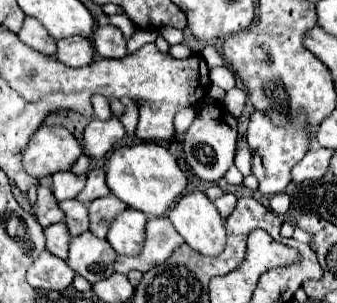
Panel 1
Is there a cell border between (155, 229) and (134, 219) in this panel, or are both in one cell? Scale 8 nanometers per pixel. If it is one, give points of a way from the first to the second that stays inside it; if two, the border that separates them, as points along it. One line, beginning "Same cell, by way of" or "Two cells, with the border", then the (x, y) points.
Two cells, with the border (117, 255), (137, 256), (142, 251), (143, 243), (145, 240), (145, 225), (147, 224), (147, 221), (150, 218)

